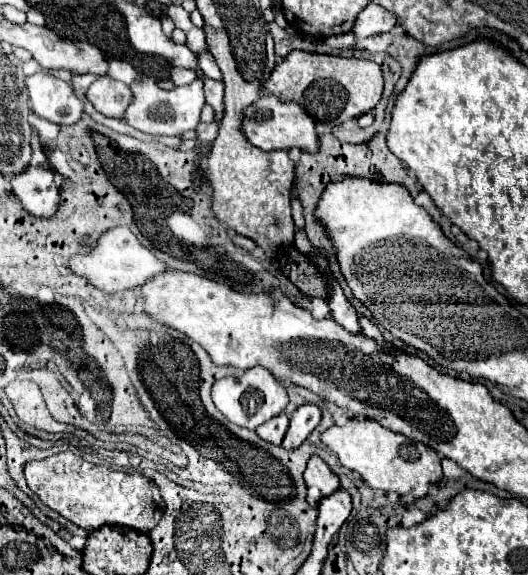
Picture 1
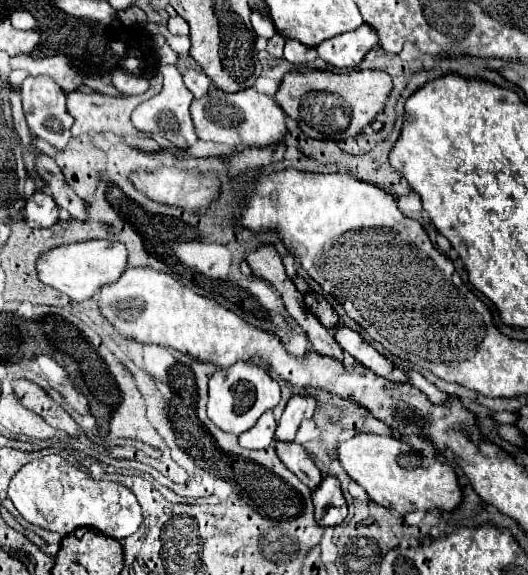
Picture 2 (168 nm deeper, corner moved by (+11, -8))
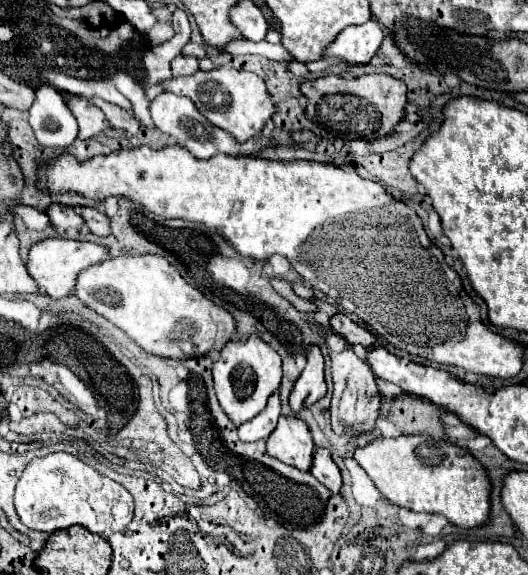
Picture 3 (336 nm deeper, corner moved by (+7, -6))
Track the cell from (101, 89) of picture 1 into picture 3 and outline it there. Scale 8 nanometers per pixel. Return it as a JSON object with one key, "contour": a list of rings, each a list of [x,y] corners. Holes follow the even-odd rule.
{"contour":[[[72,96],[70,100],[66,100],[66,106],[68,106],[68,110],[72,110],[72,114],[78,122],[78,138],[80,140],[94,138],[96,134],[104,132],[110,126],[104,112],[98,106],[94,106],[88,98]]]}

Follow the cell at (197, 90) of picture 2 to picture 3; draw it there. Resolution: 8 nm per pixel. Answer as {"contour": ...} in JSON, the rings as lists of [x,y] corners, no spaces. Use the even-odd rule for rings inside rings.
{"contour":[[[178,54],[172,60],[172,74],[174,76],[188,76],[188,74],[194,74],[196,70],[198,70],[198,60],[192,58],[192,56]]]}

